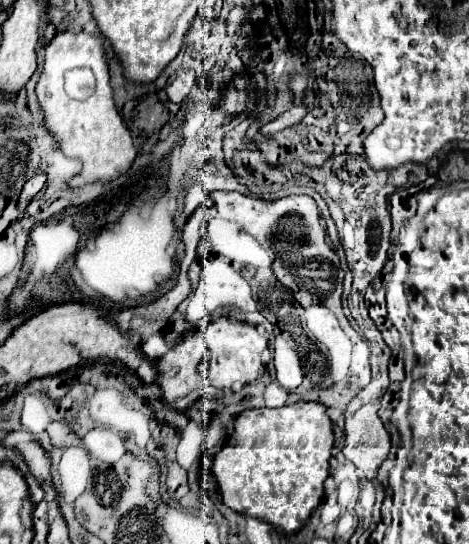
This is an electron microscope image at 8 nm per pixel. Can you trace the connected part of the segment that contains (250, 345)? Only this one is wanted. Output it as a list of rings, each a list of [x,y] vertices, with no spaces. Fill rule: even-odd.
[[[217,316],[207,328],[205,328],[207,348],[209,348],[209,374],[207,380],[215,388],[231,388],[235,384],[251,384],[257,380],[263,372],[263,350],[267,348],[267,340],[257,332],[255,326],[229,320],[225,316]]]

